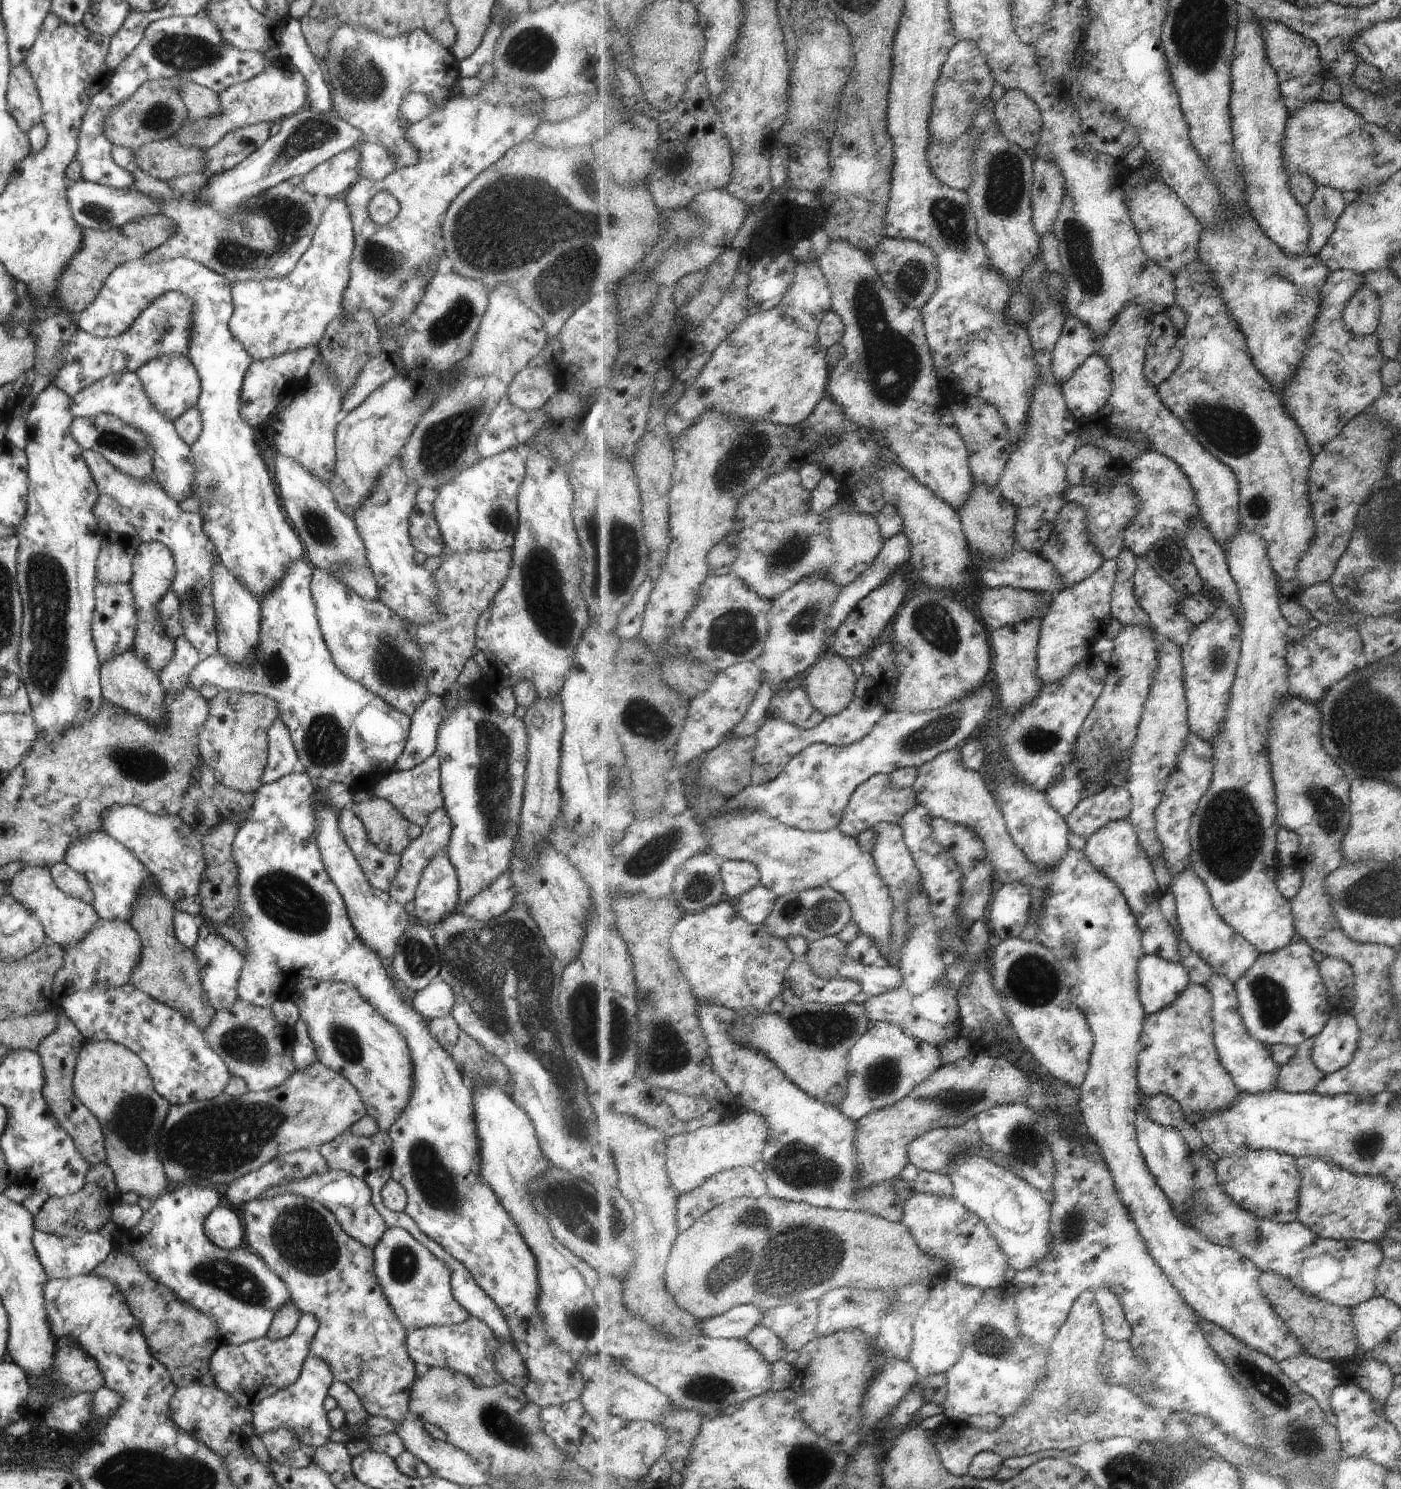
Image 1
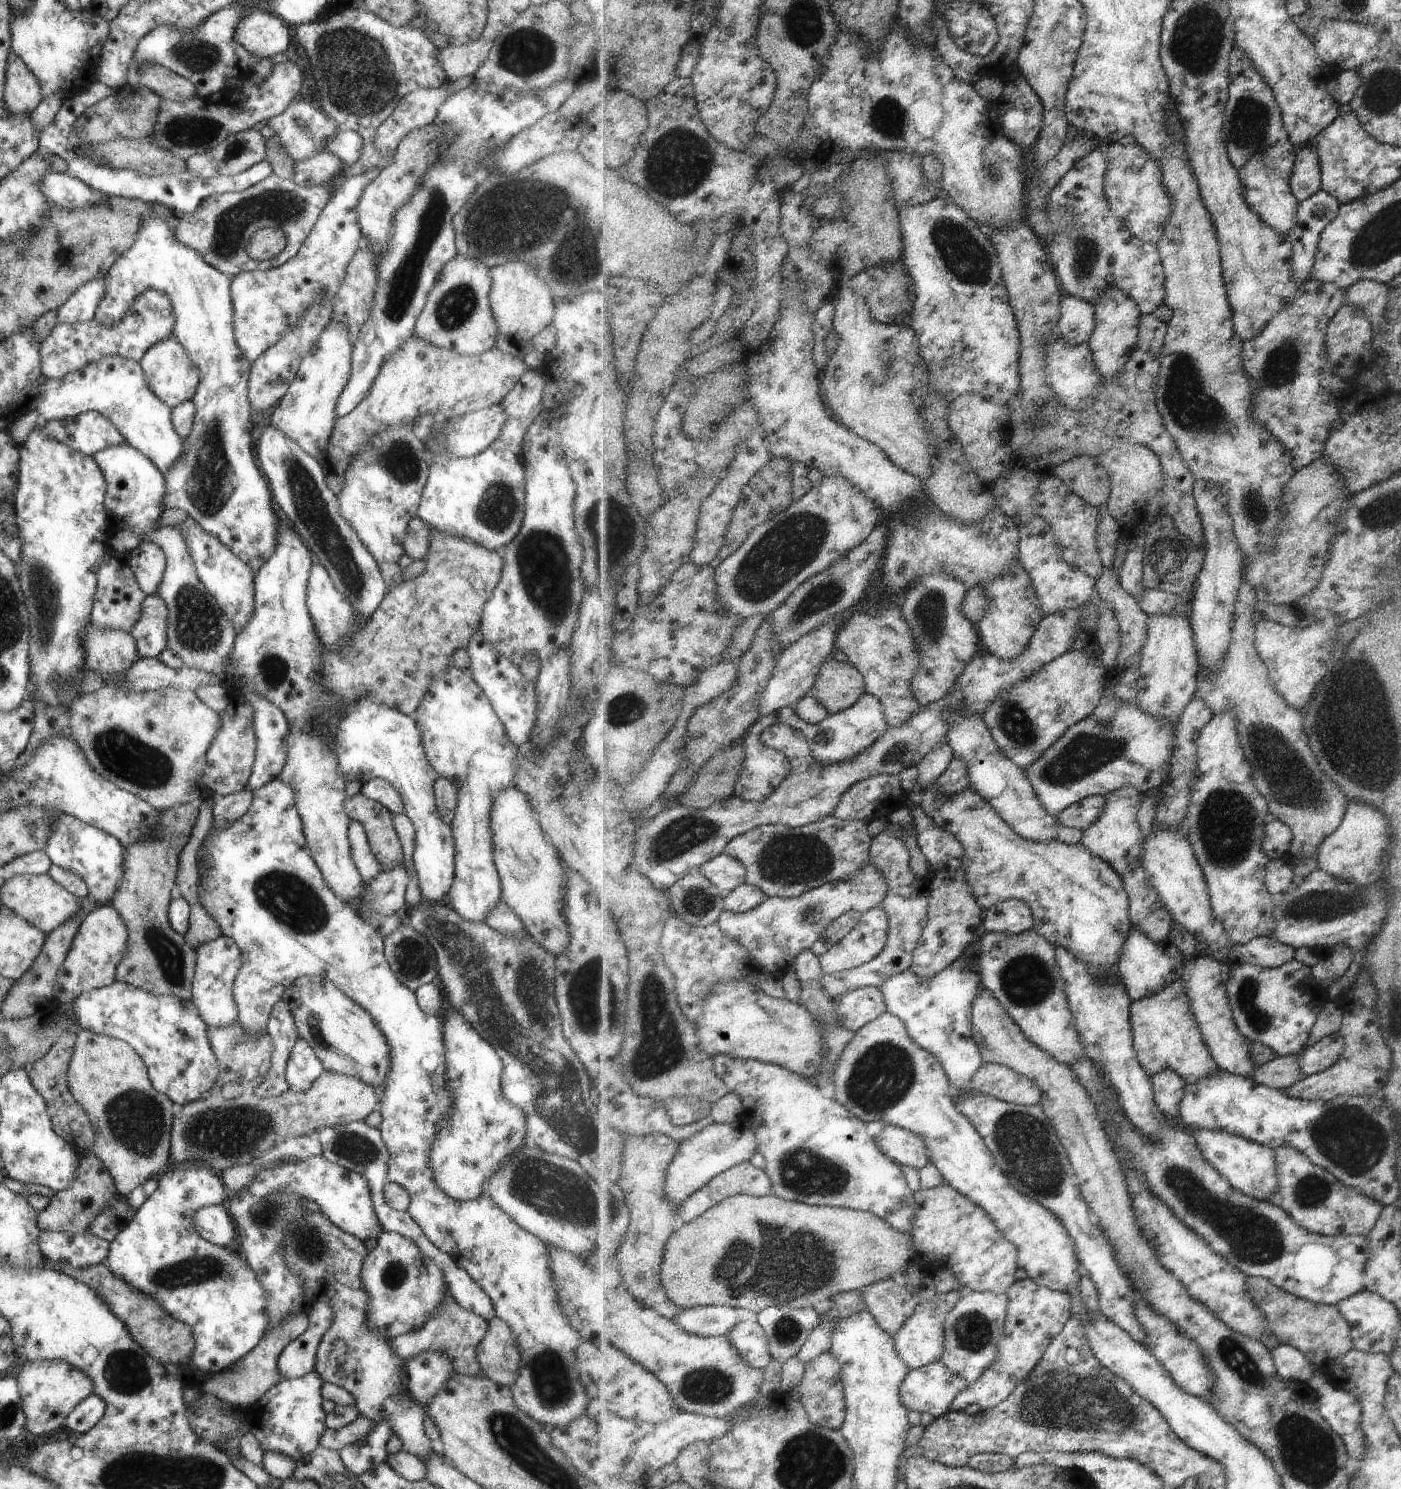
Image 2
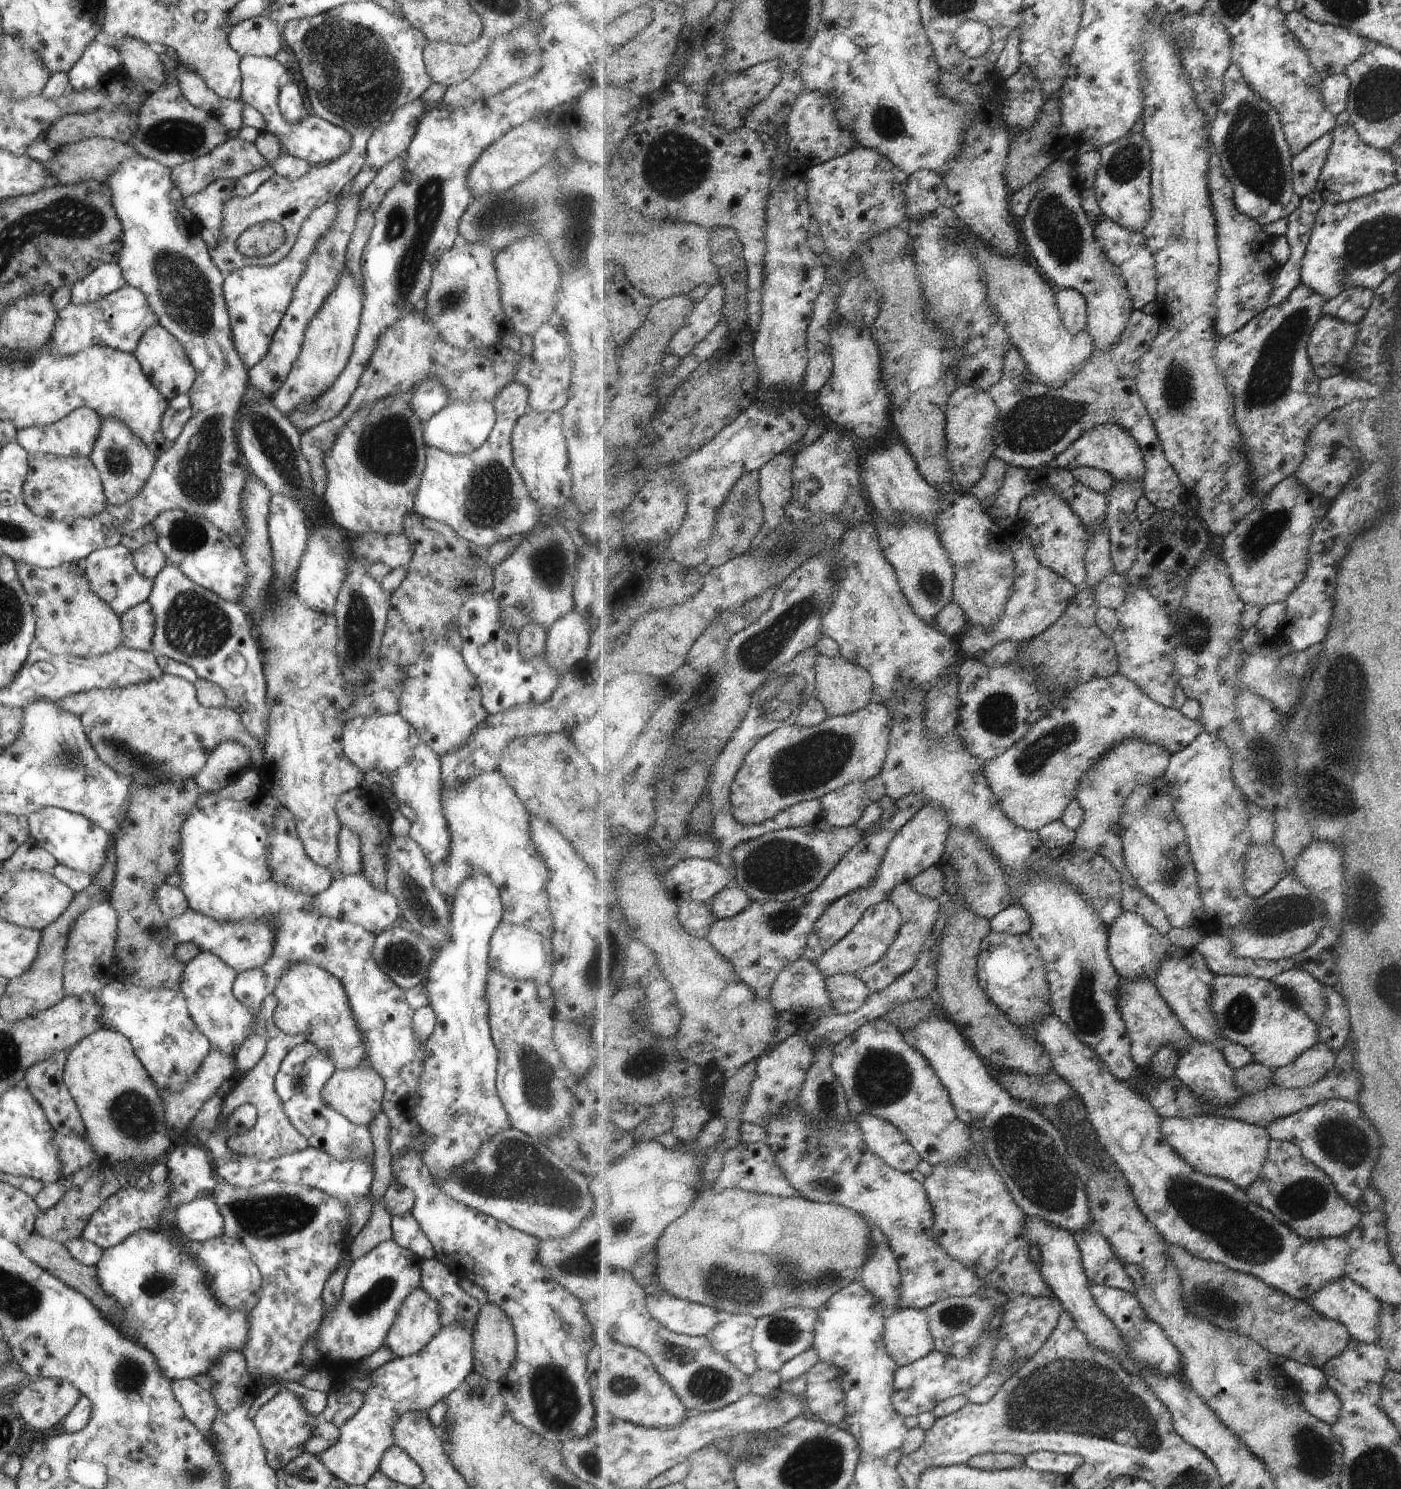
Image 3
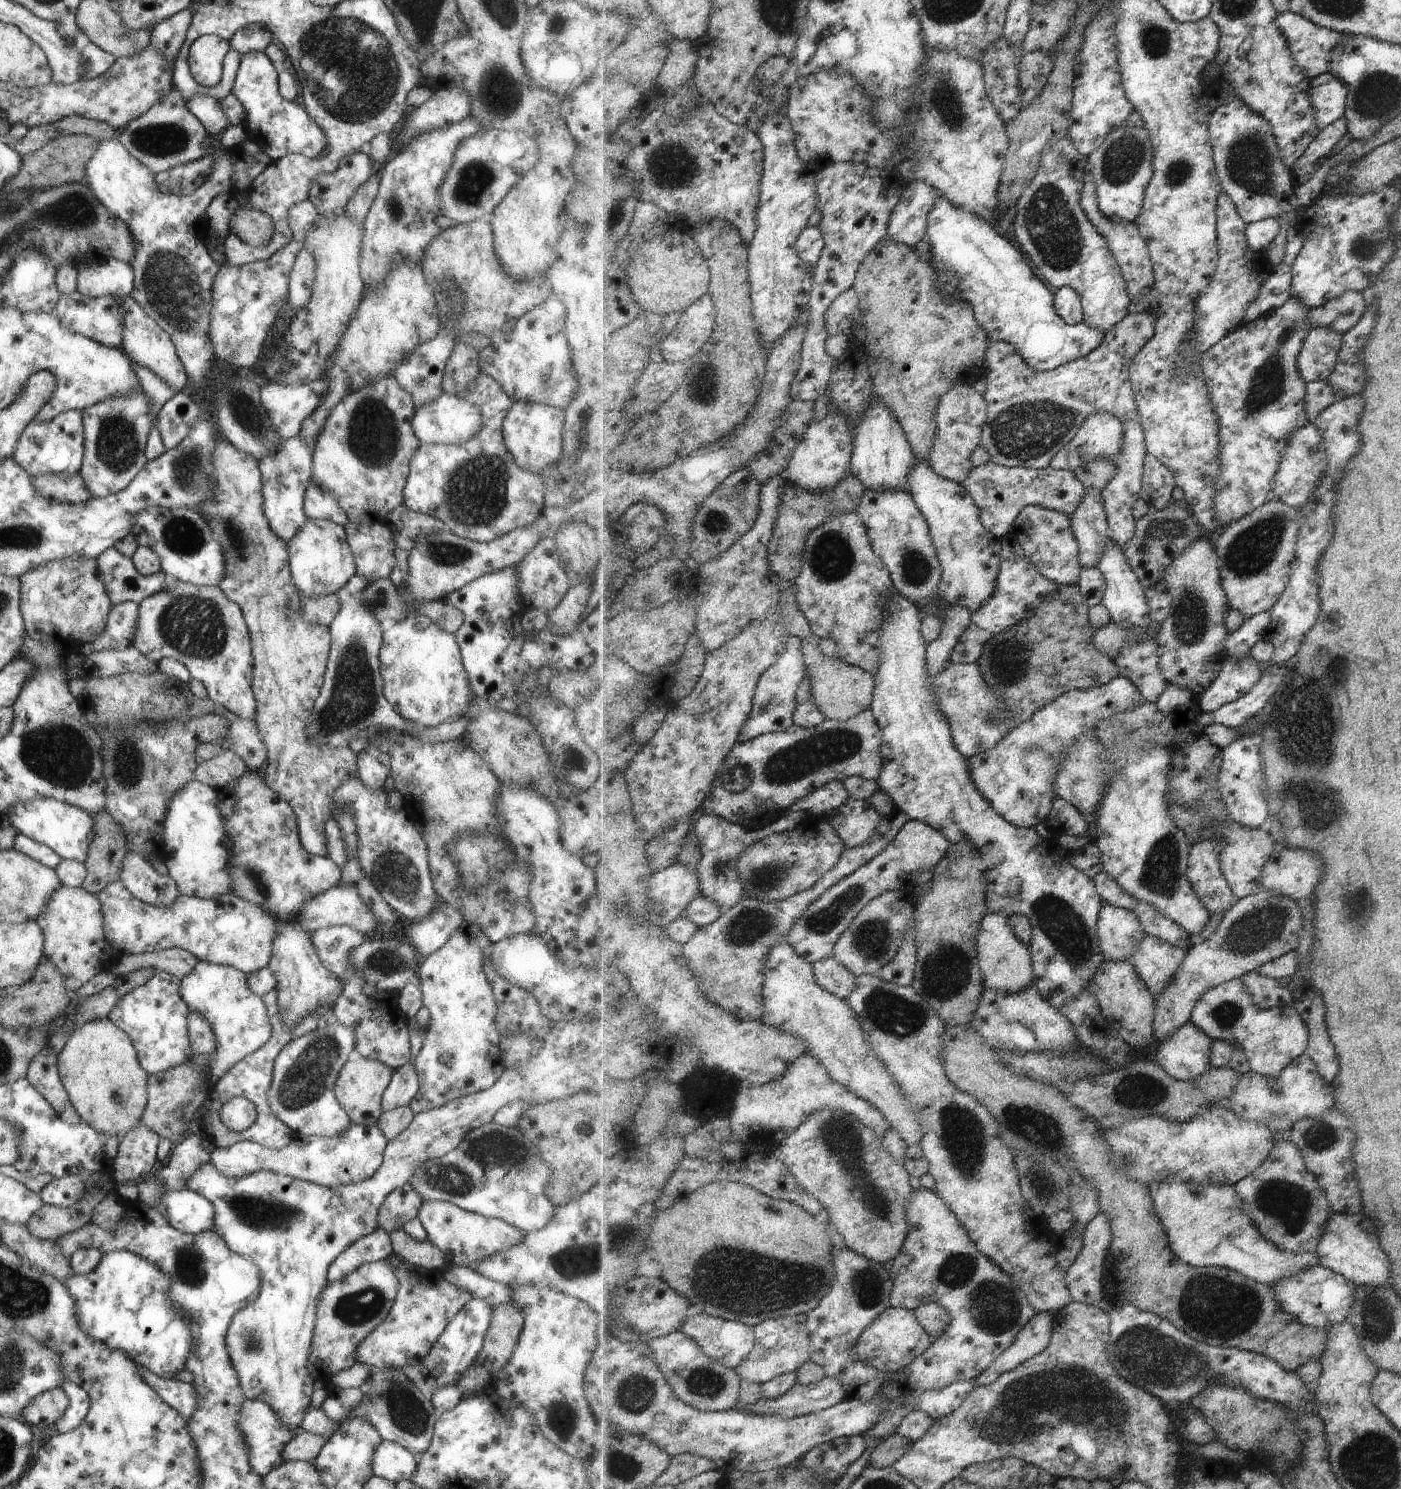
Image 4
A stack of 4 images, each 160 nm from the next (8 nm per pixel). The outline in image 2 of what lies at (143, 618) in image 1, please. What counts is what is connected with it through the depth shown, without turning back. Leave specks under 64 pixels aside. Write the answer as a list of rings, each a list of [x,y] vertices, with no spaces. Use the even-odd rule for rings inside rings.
[[[141,540],[126,553],[126,559],[141,592],[155,595],[166,563],[162,549],[156,544]]]

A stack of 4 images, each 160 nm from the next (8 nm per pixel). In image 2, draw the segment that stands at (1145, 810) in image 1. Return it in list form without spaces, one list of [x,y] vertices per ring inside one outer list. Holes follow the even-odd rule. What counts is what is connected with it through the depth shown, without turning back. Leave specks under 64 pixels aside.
[[[1172,615],[1150,616],[1148,641],[1141,649],[1137,704],[1154,717],[1178,723],[1198,692],[1200,658],[1189,619]]]

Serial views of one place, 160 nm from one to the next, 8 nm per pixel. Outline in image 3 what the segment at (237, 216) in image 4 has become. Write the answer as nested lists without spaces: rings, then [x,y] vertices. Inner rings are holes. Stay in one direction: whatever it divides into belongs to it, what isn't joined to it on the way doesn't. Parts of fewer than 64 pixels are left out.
[[[273,221],[255,223],[246,228],[236,240],[237,250],[246,257],[264,257],[281,246],[284,228]]]

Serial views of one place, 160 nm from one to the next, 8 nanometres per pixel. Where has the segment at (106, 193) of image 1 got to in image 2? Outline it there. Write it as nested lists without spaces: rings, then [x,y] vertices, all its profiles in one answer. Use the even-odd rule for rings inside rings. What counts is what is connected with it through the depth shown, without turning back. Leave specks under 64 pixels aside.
[[[49,172],[38,181],[38,187],[48,201],[66,209],[94,207],[105,196],[77,177],[65,173]]]

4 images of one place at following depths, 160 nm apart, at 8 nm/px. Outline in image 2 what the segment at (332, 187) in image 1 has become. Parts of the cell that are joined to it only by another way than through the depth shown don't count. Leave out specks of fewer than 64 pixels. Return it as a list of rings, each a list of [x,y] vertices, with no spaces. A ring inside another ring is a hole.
[[[323,150],[312,157],[293,163],[291,180],[300,187],[328,183],[337,178],[344,166],[341,159]]]

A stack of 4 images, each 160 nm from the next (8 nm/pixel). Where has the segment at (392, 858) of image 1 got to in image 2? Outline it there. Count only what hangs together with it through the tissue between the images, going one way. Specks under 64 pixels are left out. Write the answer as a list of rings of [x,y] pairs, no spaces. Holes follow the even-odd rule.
[[[350,820],[346,835],[350,844],[351,858],[365,882],[375,878],[379,873],[387,871],[387,868],[382,867],[372,853],[362,824]]]

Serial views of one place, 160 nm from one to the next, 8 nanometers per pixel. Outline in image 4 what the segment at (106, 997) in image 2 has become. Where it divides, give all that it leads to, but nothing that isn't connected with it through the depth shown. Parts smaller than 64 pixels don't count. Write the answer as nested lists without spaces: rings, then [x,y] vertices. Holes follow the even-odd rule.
[[[156,971],[143,984],[128,990],[109,1009],[106,1018],[131,1039],[138,1063],[147,1075],[187,1063],[192,1056],[186,1029],[187,1005],[180,999],[180,979]]]

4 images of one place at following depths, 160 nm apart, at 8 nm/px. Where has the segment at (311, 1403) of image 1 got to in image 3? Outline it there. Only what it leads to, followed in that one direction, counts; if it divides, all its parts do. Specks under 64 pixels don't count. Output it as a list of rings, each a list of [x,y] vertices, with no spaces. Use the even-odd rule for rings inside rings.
[[[280,1388],[270,1400],[265,1402],[257,1410],[252,1423],[260,1436],[260,1445],[264,1450],[267,1466],[275,1472],[304,1452],[303,1443],[319,1424],[316,1416],[306,1413],[297,1395],[287,1388]]]

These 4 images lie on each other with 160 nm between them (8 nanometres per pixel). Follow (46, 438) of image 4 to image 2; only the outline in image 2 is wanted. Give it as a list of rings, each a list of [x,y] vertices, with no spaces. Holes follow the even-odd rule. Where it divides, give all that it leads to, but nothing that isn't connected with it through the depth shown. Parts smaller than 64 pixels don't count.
[[[95,411],[68,419],[51,419],[43,424],[42,431],[85,456],[93,456],[105,447],[124,444],[124,438],[109,419]]]

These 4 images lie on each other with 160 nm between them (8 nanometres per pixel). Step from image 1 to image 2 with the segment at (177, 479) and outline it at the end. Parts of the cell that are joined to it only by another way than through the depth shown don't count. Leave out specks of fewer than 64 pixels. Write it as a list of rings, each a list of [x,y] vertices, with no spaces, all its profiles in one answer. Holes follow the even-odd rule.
[[[102,356],[98,361],[90,362],[72,373],[67,373],[60,379],[45,379],[39,375],[33,384],[23,387],[17,401],[10,405],[10,411],[18,417],[29,410],[37,410],[36,422],[40,425],[51,419],[68,419],[87,411],[99,412],[109,419],[109,422],[119,431],[124,442],[136,448],[153,466],[164,475],[170,466],[178,459],[182,451],[182,438],[175,432],[170,421],[171,409],[151,392],[145,382],[142,368],[138,362],[121,358],[120,356]]]

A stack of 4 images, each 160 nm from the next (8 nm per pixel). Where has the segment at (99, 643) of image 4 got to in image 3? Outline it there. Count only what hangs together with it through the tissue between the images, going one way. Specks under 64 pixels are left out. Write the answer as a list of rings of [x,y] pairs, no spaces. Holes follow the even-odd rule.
[[[145,600],[129,607],[119,616],[122,644],[121,647],[152,651],[152,636],[154,635],[154,612]]]

